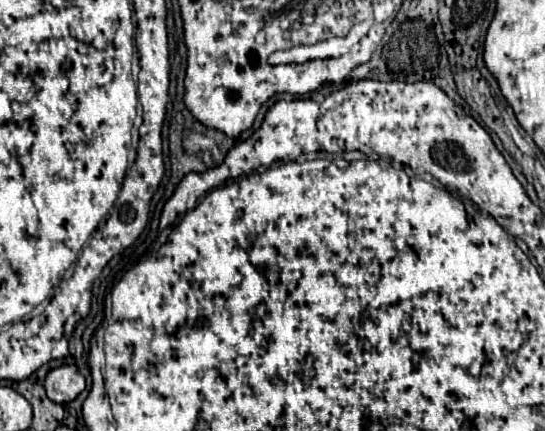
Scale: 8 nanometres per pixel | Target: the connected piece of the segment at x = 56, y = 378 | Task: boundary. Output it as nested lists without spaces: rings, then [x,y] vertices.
[[[61,365],[45,379],[47,397],[55,403],[69,403],[85,389],[85,379],[75,365]]]

